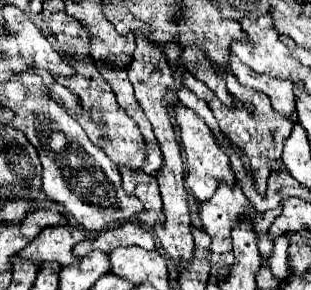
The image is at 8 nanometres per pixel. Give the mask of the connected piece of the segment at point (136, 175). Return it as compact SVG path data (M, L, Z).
M120 167L120 173L122 173L124 191L136 195L144 203L146 211L148 205L162 205L156 177L146 175L142 169L130 169L130 167Z

